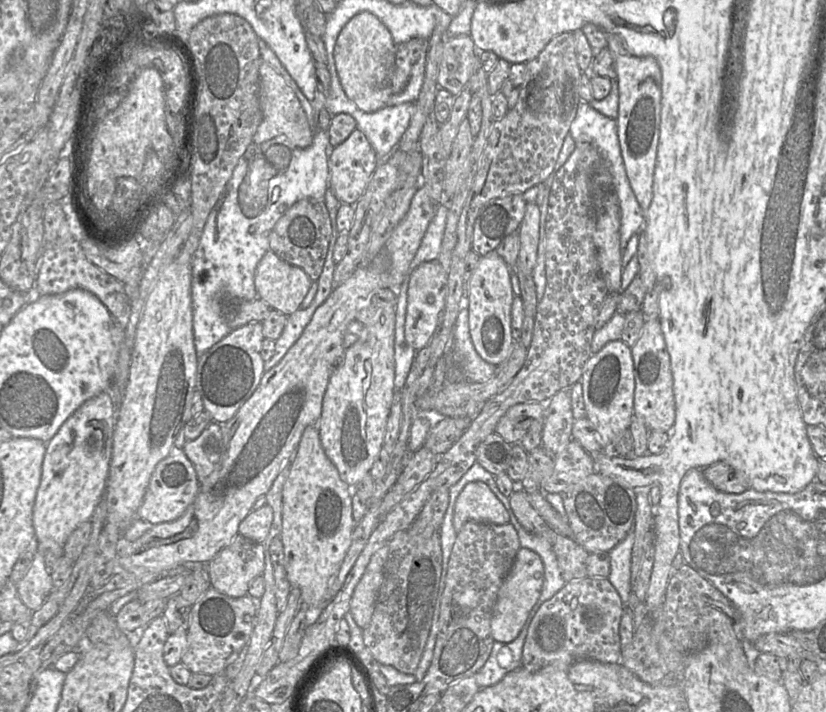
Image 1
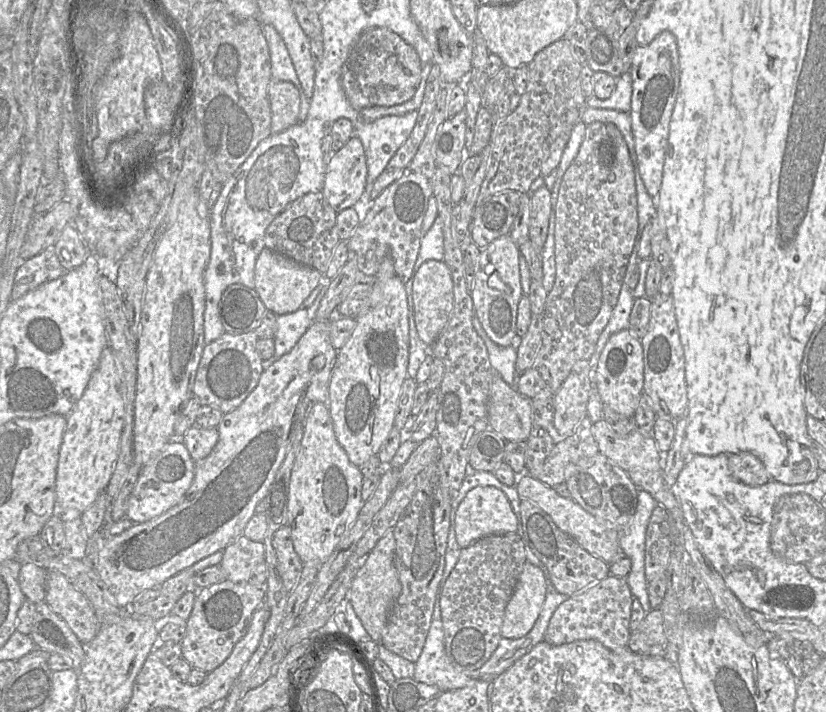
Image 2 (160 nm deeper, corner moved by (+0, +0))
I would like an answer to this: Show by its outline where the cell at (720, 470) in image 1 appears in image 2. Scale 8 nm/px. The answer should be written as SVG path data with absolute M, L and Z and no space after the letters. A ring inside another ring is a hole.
M752 452L728 455L728 467L733 478L747 486L762 486L771 481L763 462Z

